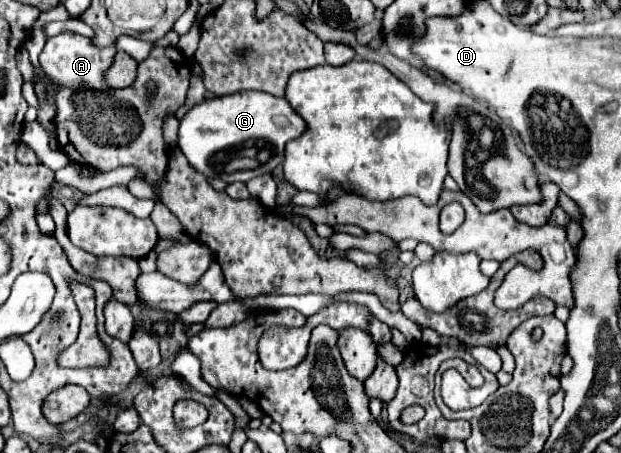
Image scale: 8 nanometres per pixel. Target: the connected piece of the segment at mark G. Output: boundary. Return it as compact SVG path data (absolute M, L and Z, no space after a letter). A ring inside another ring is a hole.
M241 91L195 105L179 123L179 149L205 177L219 177L225 183L247 183L281 165L285 159L285 145L303 135L305 129L305 121L293 111L287 99L265 95L263 91ZM263 145L271 145L271 149L267 149L269 159L265 159L265 153L259 157L259 163L243 157L247 147Z

